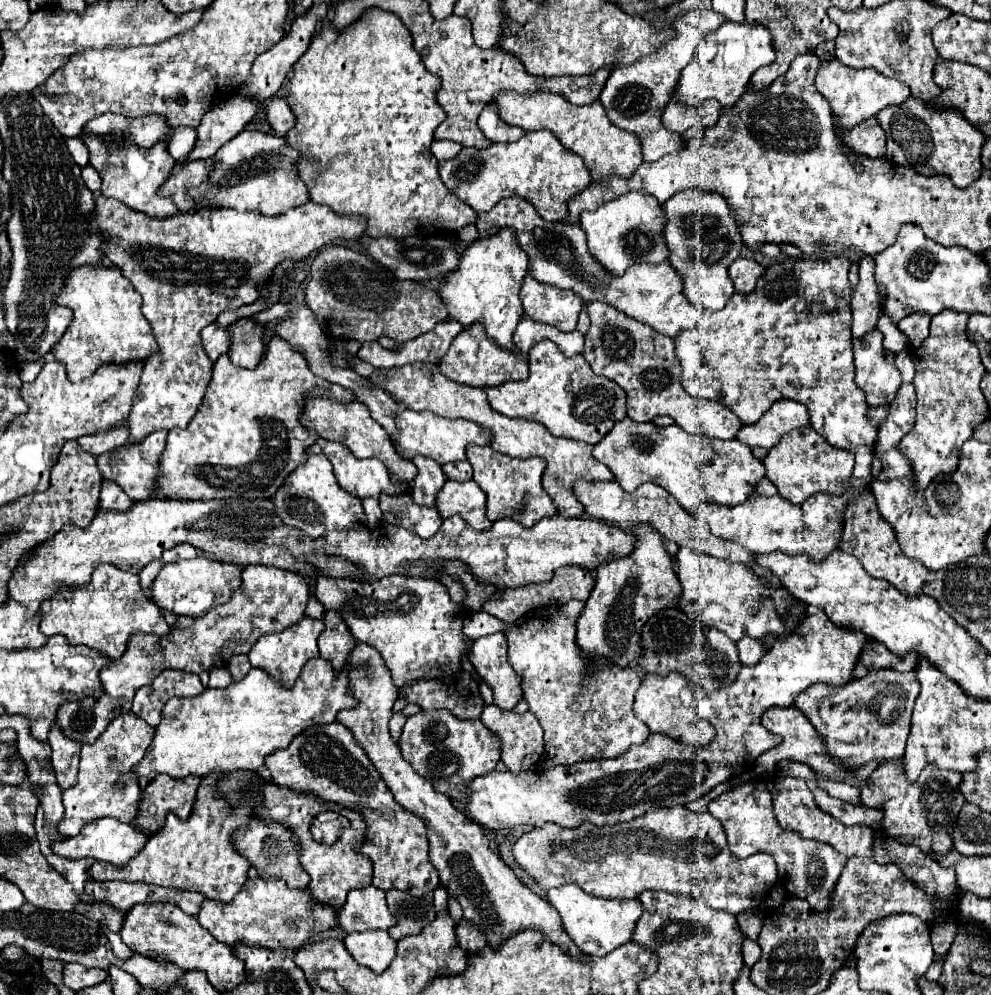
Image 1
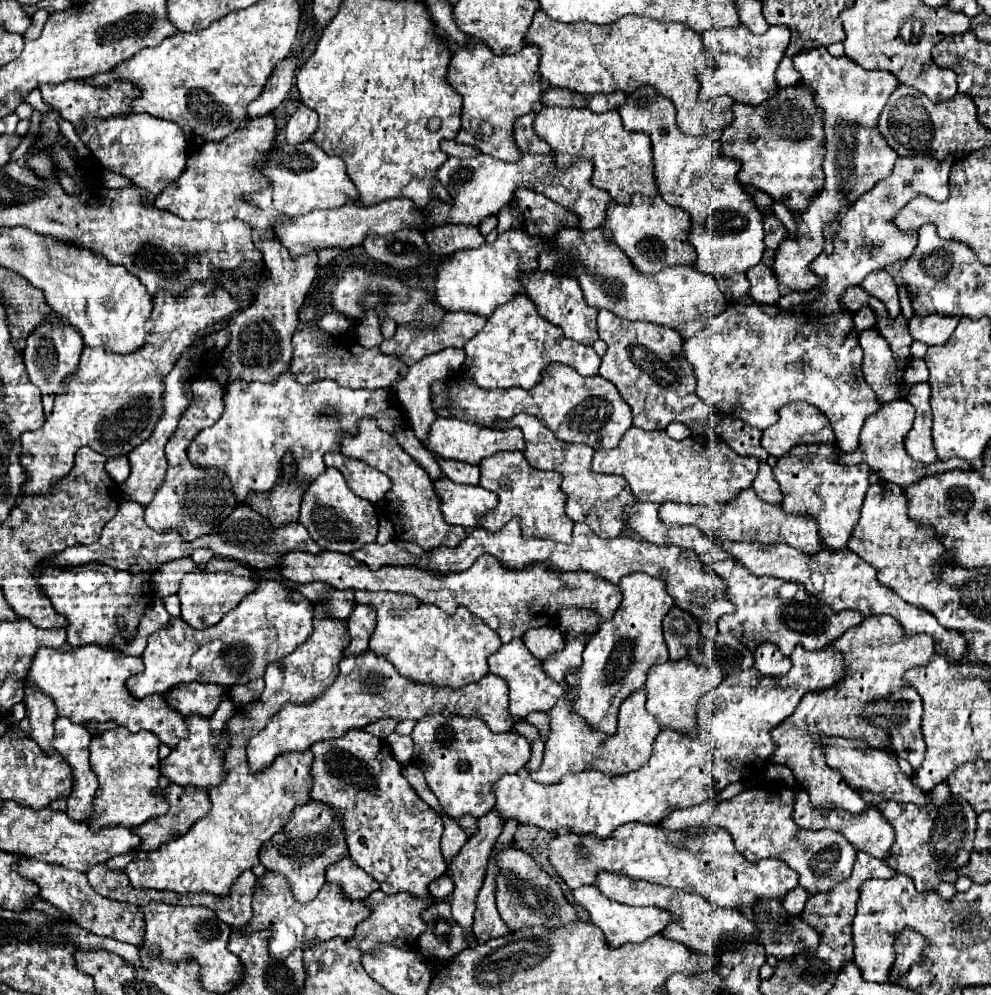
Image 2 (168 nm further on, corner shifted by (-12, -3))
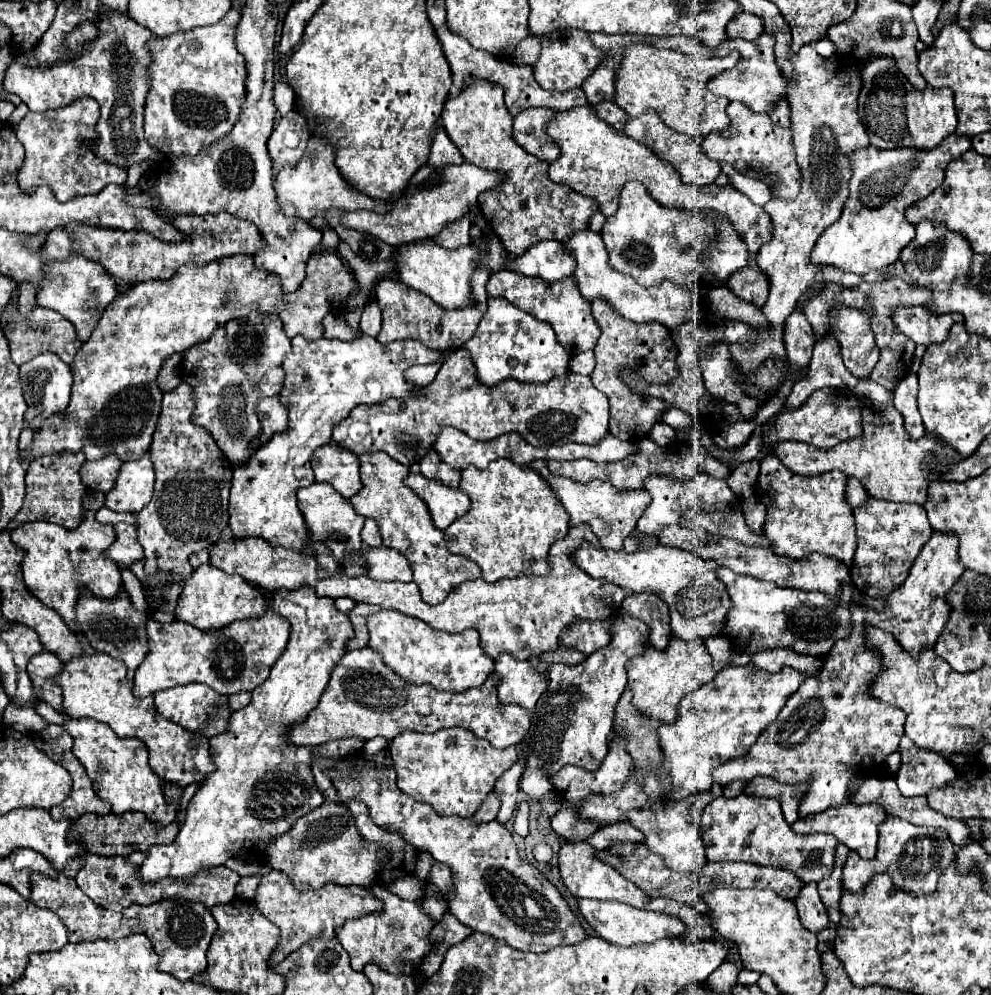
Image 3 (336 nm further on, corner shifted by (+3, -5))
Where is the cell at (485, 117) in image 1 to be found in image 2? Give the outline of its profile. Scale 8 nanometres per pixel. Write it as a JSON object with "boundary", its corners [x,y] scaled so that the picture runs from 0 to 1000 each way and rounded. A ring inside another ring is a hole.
{"boundary":[[[535,112],[533,116],[527,116],[521,124],[519,124],[519,138],[521,138],[521,144],[525,148],[527,154],[545,154],[545,156],[559,156],[559,150],[549,142],[545,140],[541,134],[539,134],[539,124],[541,120],[541,114]]]}

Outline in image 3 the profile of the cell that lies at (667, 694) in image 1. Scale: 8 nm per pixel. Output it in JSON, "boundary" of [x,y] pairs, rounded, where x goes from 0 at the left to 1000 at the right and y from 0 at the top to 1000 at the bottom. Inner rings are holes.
{"boundary":[[[677,640],[671,654],[663,654],[661,650],[653,650],[653,654],[645,660],[639,660],[633,666],[635,676],[635,692],[639,696],[639,709],[653,721],[663,723],[667,727],[681,727],[685,705],[717,684],[721,680],[719,662],[715,660],[711,648],[707,644],[687,644],[685,640]]]}

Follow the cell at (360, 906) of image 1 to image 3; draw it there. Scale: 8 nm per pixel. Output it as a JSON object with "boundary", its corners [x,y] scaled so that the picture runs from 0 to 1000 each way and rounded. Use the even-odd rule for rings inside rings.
{"boundary":[[[374,889],[372,895],[376,902],[386,906],[386,914],[366,920],[362,924],[354,924],[340,934],[340,944],[352,958],[354,972],[366,976],[370,968],[382,968],[384,974],[397,976],[399,980],[419,980],[423,976],[425,964],[433,958],[431,938],[435,936],[437,924],[427,916],[423,906],[401,904],[401,899],[393,897],[384,889]]]}

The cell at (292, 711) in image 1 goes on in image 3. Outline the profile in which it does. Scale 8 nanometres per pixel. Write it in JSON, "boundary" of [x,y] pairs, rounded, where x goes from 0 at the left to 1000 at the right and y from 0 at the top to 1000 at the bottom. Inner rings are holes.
{"boundary":[[[368,652],[350,654],[342,668],[334,676],[334,684],[328,690],[322,709],[310,719],[308,725],[296,727],[288,735],[288,743],[296,749],[320,751],[336,743],[360,741],[360,743],[376,743],[380,739],[397,743],[409,733],[421,733],[427,737],[439,737],[447,731],[469,731],[477,735],[481,741],[491,743],[497,751],[510,753],[528,745],[534,735],[534,719],[530,713],[522,711],[522,721],[516,725],[514,715],[506,717],[506,707],[502,705],[502,680],[493,680],[487,688],[455,696],[455,694],[439,694],[433,688],[415,688],[409,686],[401,676],[388,670],[384,660]]]}

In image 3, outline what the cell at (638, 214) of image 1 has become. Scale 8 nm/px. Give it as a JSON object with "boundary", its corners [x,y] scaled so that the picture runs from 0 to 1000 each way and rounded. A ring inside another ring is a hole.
{"boundary":[[[635,182],[627,192],[625,210],[619,218],[613,218],[606,238],[615,252],[615,266],[641,278],[643,284],[657,288],[675,280],[699,290],[709,280],[709,252],[717,246],[721,230],[703,212],[669,208],[643,182]]]}

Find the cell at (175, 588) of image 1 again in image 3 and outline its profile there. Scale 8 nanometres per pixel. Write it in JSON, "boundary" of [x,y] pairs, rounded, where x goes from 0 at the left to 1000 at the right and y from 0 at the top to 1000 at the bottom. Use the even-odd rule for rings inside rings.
{"boundary":[[[203,568],[195,574],[191,584],[187,584],[187,592],[183,594],[183,600],[179,604],[177,622],[193,626],[203,634],[209,634],[213,630],[215,632],[227,630],[239,622],[261,620],[267,612],[269,612],[269,602],[245,580],[229,578],[227,574],[215,568]]]}

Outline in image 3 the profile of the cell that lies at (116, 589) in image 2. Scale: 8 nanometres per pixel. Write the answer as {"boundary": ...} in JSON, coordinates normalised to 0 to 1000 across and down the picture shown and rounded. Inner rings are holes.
{"boundary":[[[92,495],[86,502],[86,524],[78,532],[64,532],[53,526],[25,526],[11,536],[15,548],[27,556],[21,566],[27,594],[58,614],[76,638],[82,638],[76,626],[76,608],[84,594],[92,594],[102,602],[114,602],[122,594],[122,574],[104,558],[104,552],[116,544],[114,528],[100,528],[96,524],[96,516],[104,506],[104,495]]]}

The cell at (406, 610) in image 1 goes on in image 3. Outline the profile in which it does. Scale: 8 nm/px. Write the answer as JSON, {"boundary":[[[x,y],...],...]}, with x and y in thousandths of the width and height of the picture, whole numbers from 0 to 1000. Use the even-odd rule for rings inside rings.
{"boundary":[[[384,612],[376,618],[372,618],[370,630],[372,630],[372,650],[386,660],[386,664],[393,672],[401,674],[403,680],[409,680],[409,684],[413,684],[417,688],[431,686],[441,694],[469,694],[475,690],[483,690],[497,674],[497,662],[493,658],[489,658],[489,654],[485,652],[483,636],[479,632],[469,632],[465,636],[441,634],[441,632],[435,632],[429,624],[417,622],[399,612]]]}

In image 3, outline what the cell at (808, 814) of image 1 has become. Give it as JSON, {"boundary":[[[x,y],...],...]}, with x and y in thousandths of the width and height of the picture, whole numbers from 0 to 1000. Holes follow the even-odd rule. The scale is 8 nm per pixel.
{"boundary":[[[853,807],[847,813],[837,813],[830,815],[826,819],[820,821],[812,821],[812,823],[804,823],[802,829],[798,831],[802,837],[808,839],[816,839],[816,837],[839,837],[843,839],[843,843],[851,849],[855,849],[859,855],[865,855],[871,863],[881,863],[885,857],[885,829],[895,821],[895,817],[887,811],[887,809],[861,809],[861,807]]]}

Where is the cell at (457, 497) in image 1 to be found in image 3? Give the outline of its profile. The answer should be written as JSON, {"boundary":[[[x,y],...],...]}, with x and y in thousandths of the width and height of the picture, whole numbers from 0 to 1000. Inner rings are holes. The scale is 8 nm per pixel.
{"boundary":[[[415,475],[407,485],[431,506],[441,532],[451,532],[473,512],[473,499],[465,491],[449,489],[443,483],[427,479],[425,475]]]}

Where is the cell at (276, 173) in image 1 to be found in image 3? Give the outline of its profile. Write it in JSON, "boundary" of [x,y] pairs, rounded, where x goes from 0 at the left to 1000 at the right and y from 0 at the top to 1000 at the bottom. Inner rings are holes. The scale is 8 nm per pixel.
{"boundary":[[[314,138],[310,144],[310,150],[300,166],[284,168],[277,176],[277,196],[282,210],[292,218],[304,218],[308,222],[314,222],[316,218],[328,214],[330,210],[348,210],[348,212],[360,212],[360,210],[372,210],[380,214],[391,212],[391,204],[378,202],[356,188],[350,186],[350,182],[342,176],[342,170],[338,168],[338,152],[328,140]]]}

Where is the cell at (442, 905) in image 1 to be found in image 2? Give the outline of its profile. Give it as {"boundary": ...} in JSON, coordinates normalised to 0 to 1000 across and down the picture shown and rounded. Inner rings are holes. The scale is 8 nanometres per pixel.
{"boundary":[[[446,879],[446,881],[442,881],[442,883],[436,885],[436,889],[432,891],[432,895],[434,895],[434,899],[438,904],[448,904],[448,902],[452,902],[456,897],[456,885],[450,879]]]}

